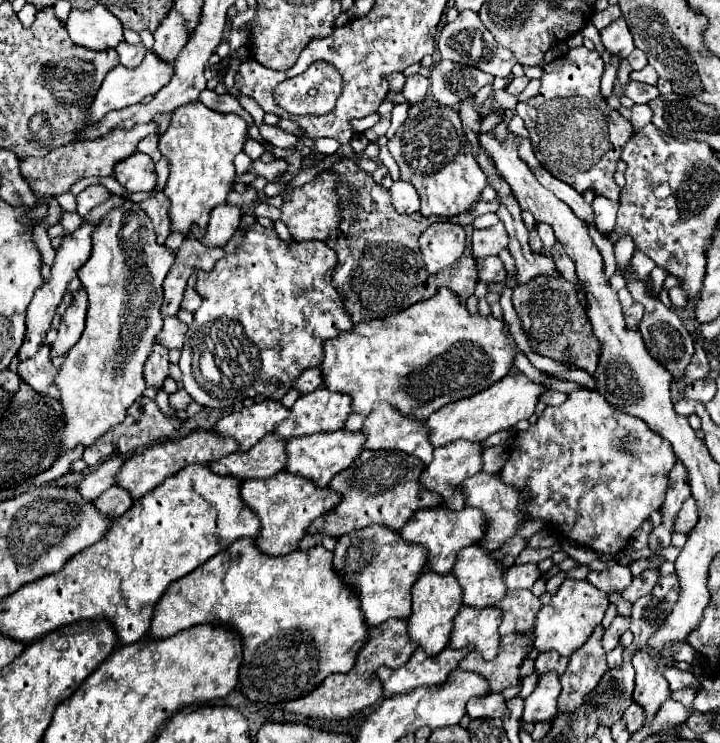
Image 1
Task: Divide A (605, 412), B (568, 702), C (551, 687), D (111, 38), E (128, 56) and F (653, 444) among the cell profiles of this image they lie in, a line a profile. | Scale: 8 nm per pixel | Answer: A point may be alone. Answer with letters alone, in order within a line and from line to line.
A F
B
C
D
E

